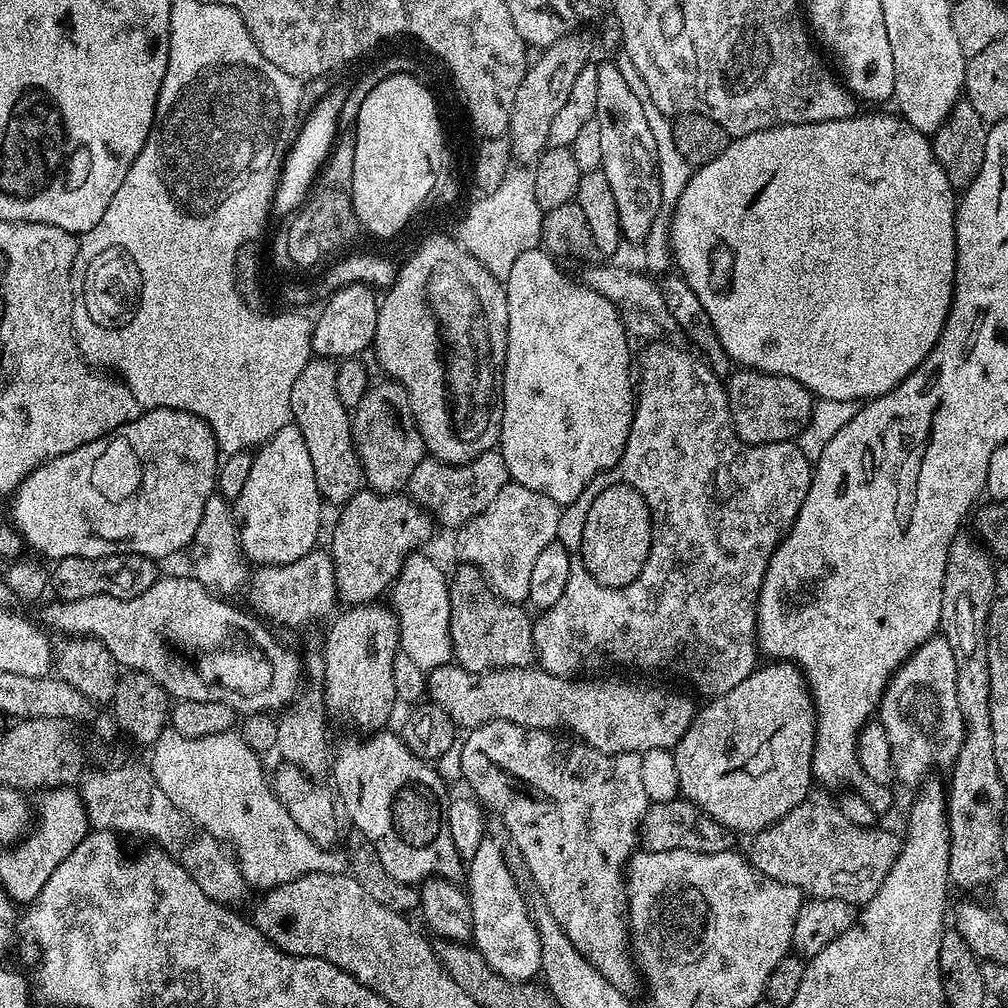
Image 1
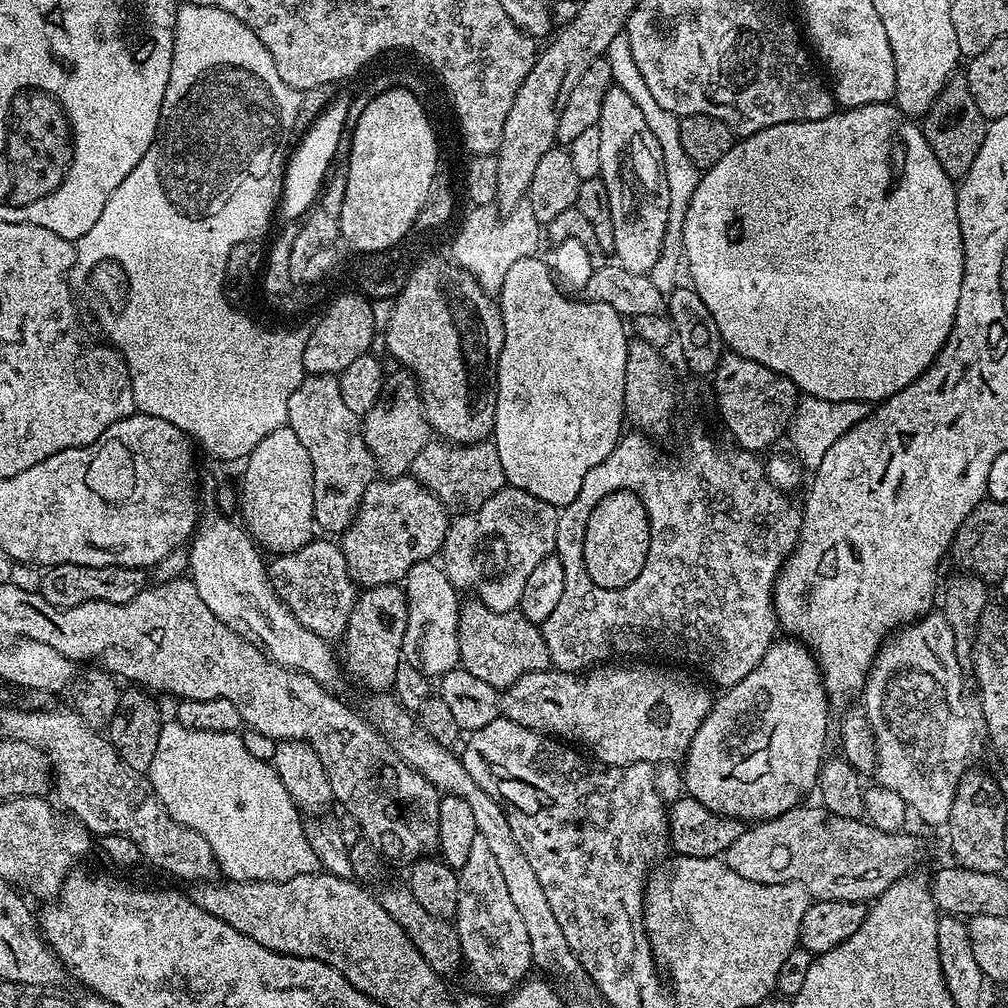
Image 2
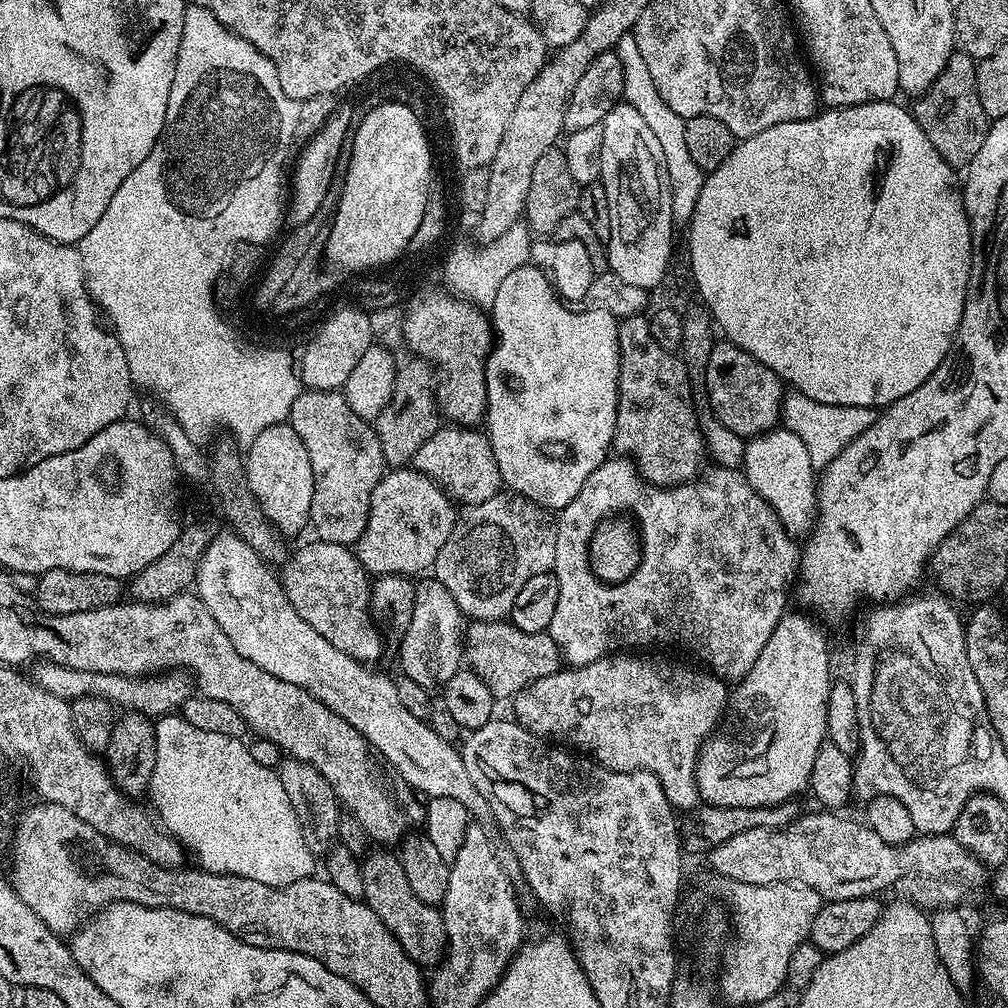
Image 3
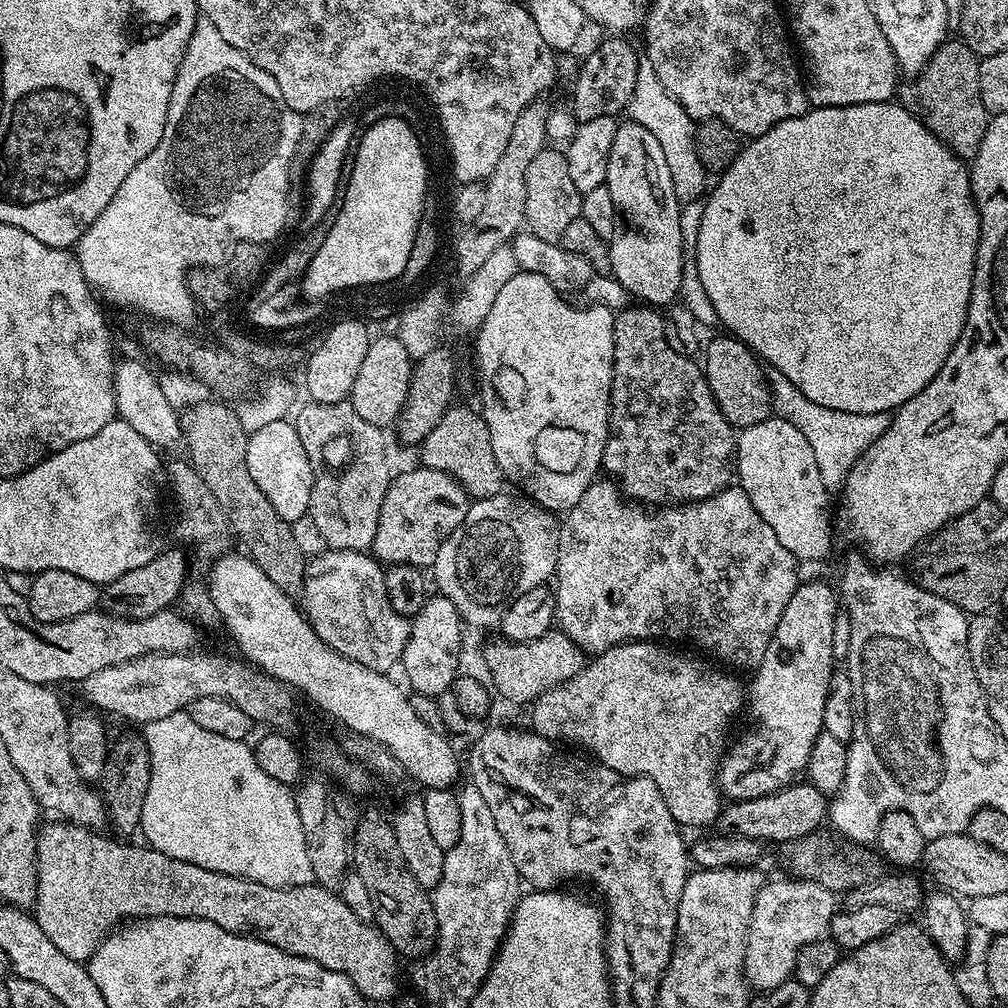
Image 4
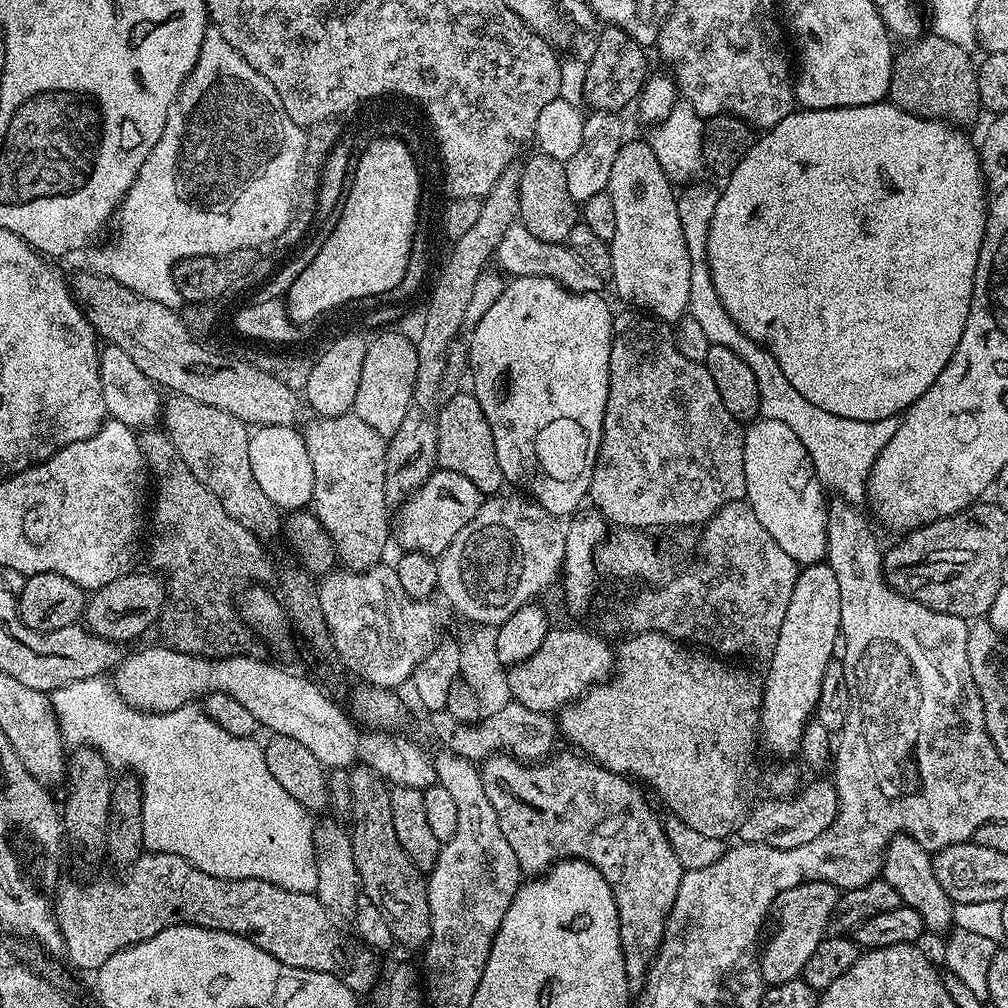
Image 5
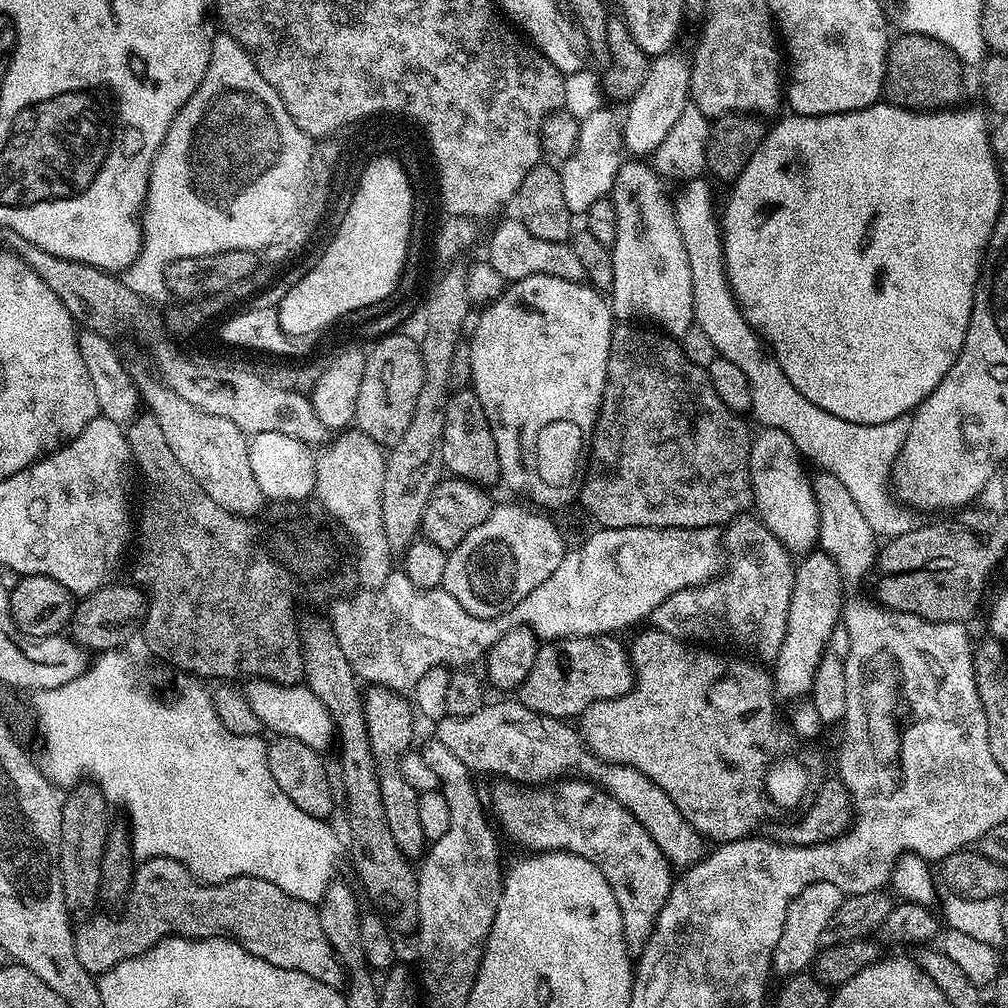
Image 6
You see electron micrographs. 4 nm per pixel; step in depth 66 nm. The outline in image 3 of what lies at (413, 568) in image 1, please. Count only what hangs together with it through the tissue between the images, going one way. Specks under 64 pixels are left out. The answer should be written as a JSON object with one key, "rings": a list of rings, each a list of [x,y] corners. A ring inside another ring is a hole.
{"rings":[[[435,578],[421,579],[416,586],[414,598],[414,618],[410,618],[410,626],[399,637],[400,664],[403,675],[408,676],[418,686],[429,690],[436,690],[454,674],[461,671],[464,654],[464,634],[466,631],[466,617],[460,611],[458,602],[450,598],[450,590],[442,586],[442,582]]]}

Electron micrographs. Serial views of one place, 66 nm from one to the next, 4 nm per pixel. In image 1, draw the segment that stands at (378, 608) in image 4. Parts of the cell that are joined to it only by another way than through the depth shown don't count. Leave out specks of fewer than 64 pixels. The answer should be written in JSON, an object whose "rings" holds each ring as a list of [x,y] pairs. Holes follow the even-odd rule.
{"rings":[[[328,550],[320,551],[307,552],[302,558],[298,558],[298,562],[257,567],[251,573],[250,583],[246,588],[248,600],[252,603],[251,611],[265,621],[274,620],[278,624],[289,624],[292,628],[300,628],[311,620],[327,621],[337,611],[338,597],[332,553]]]}

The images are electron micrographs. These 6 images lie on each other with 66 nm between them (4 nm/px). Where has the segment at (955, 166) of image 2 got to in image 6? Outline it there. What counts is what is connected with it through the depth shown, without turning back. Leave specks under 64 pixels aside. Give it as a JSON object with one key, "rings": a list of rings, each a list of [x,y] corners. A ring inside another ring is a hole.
{"rings":[[[904,32],[888,45],[888,61],[884,75],[883,95],[887,103],[913,110],[940,110],[945,106],[956,106],[964,96],[965,65],[959,57],[929,36],[917,32]]]}

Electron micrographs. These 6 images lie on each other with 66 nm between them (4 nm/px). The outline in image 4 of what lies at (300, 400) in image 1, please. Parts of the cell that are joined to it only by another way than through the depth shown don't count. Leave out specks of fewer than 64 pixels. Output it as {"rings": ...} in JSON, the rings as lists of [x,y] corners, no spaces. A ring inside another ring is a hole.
{"rings":[[[348,400],[337,404],[304,402],[298,412],[299,408],[294,423],[312,467],[310,521],[329,549],[355,552],[371,549],[382,498],[390,483],[385,433],[366,422],[366,418],[358,418],[358,410]]]}

